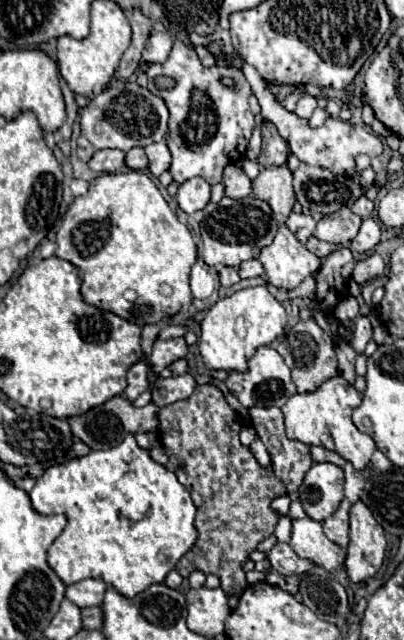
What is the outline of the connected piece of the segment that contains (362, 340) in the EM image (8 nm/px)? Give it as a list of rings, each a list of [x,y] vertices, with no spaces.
[[[359,316],[357,322],[355,322],[355,332],[353,332],[353,338],[351,338],[351,348],[357,354],[363,354],[369,340],[371,340],[371,322],[369,322],[367,316]]]

